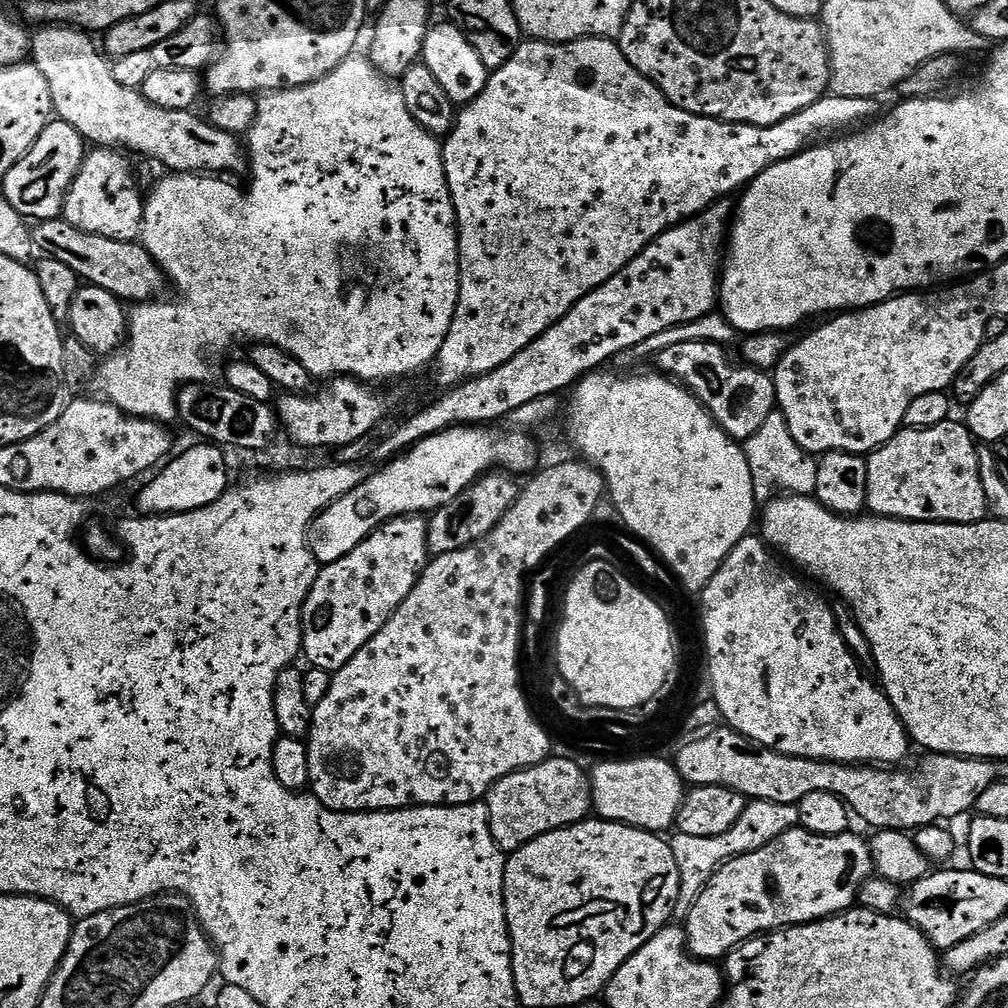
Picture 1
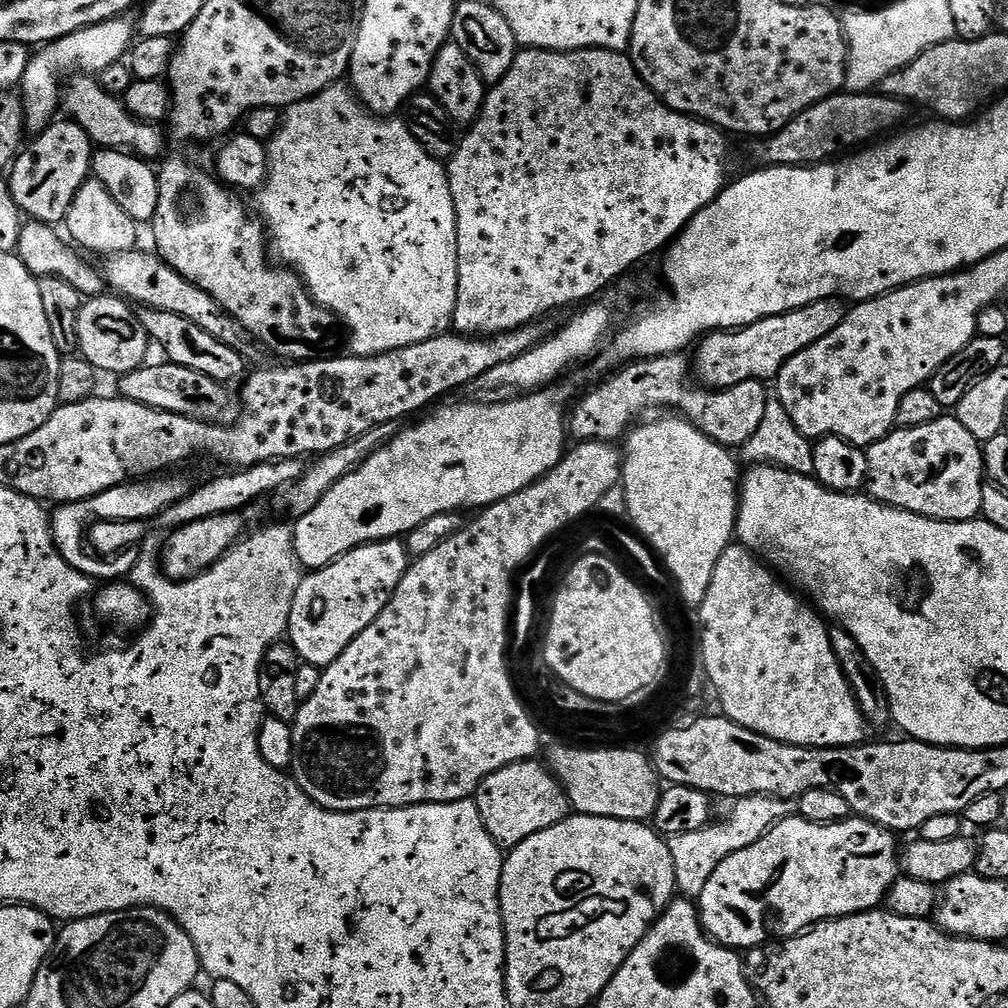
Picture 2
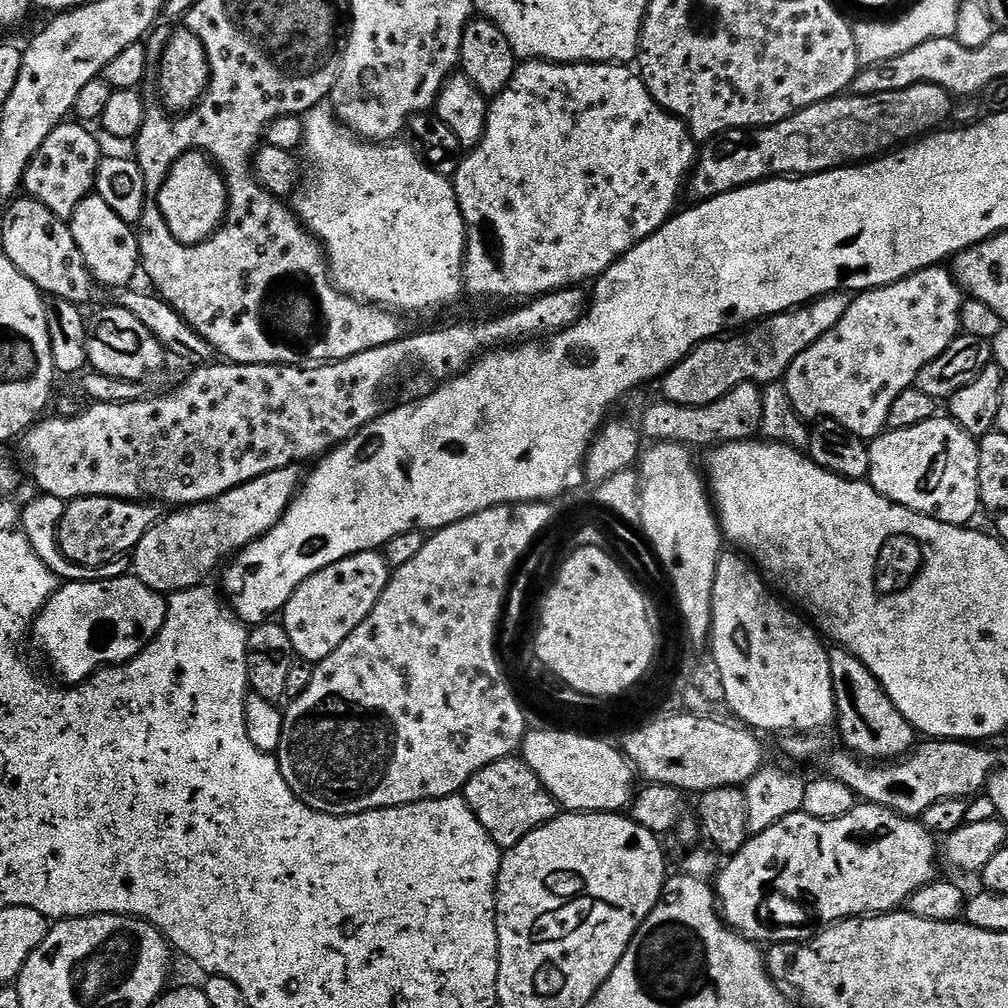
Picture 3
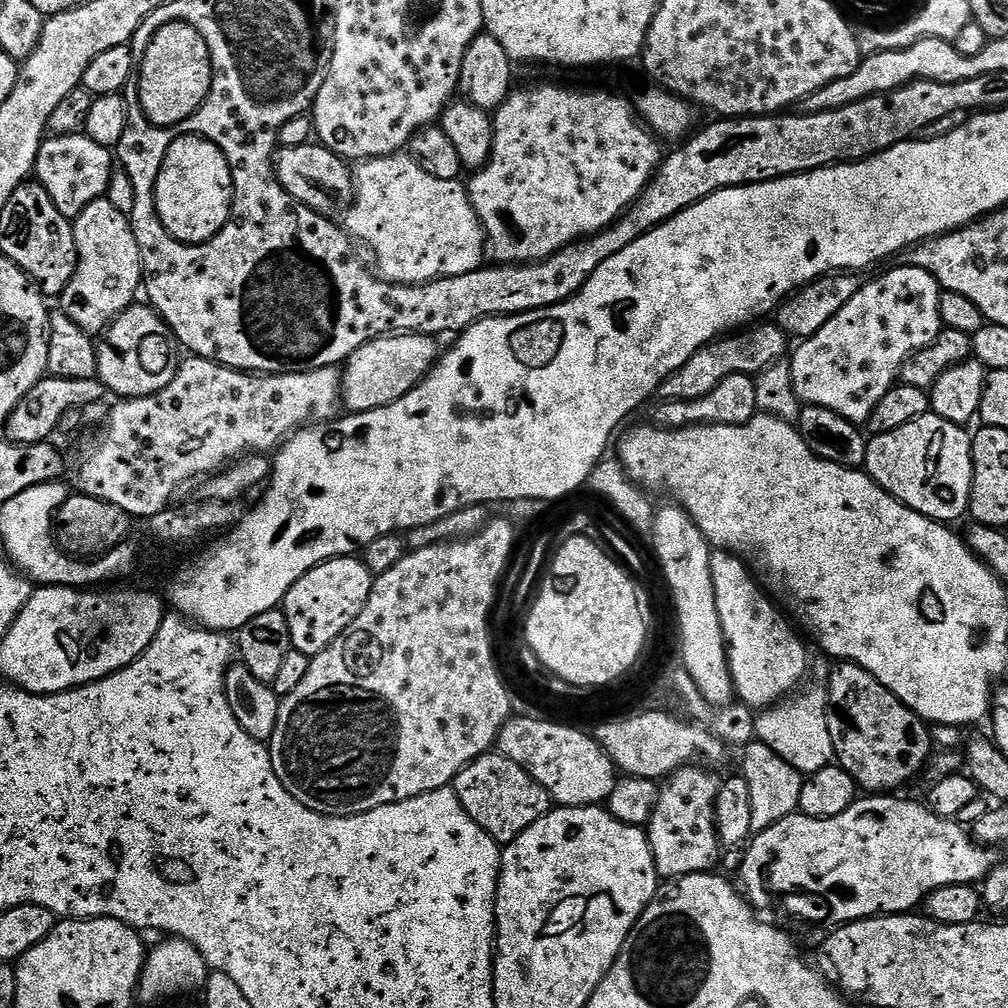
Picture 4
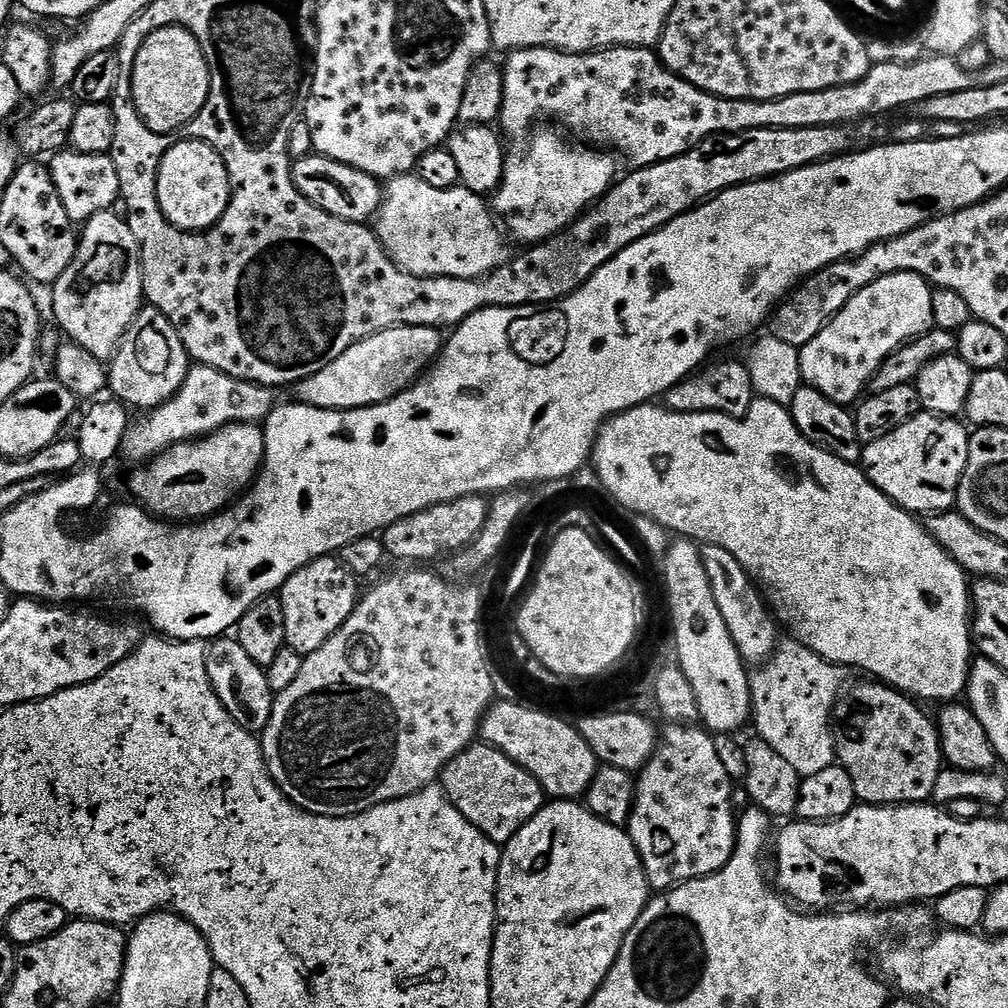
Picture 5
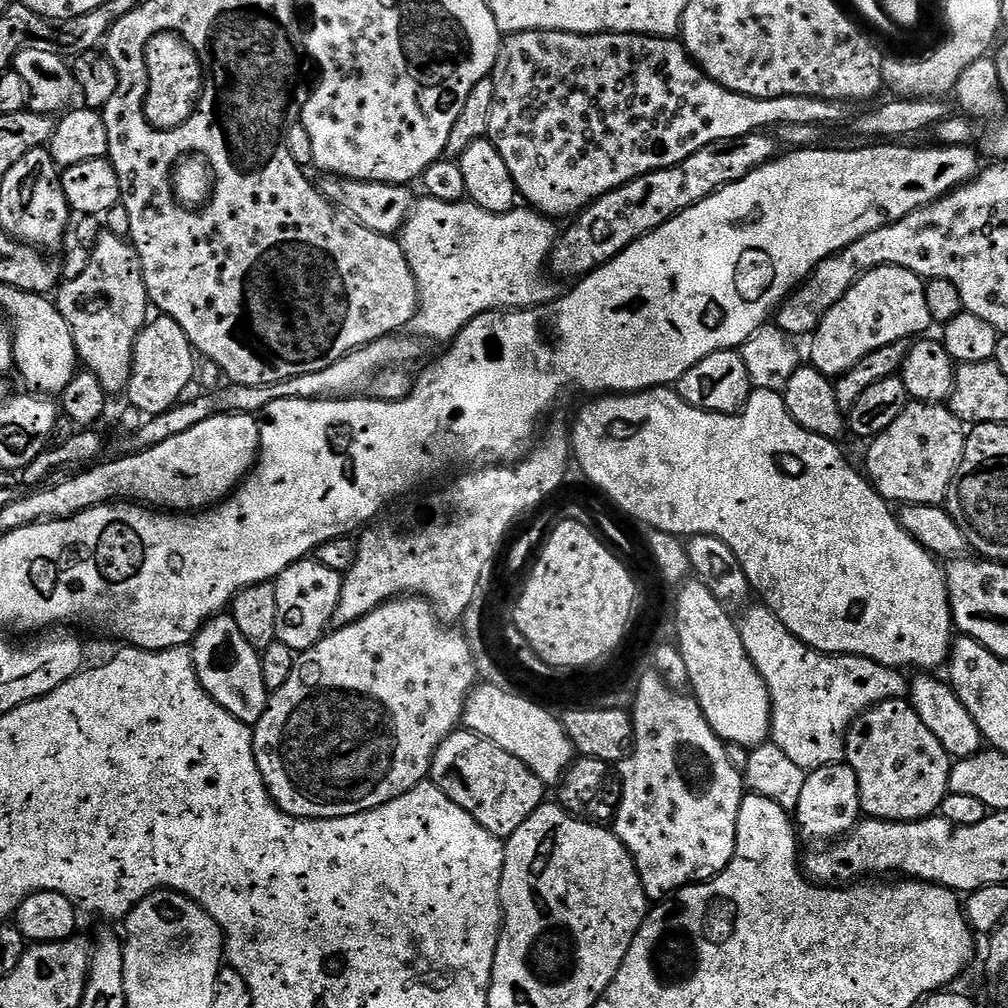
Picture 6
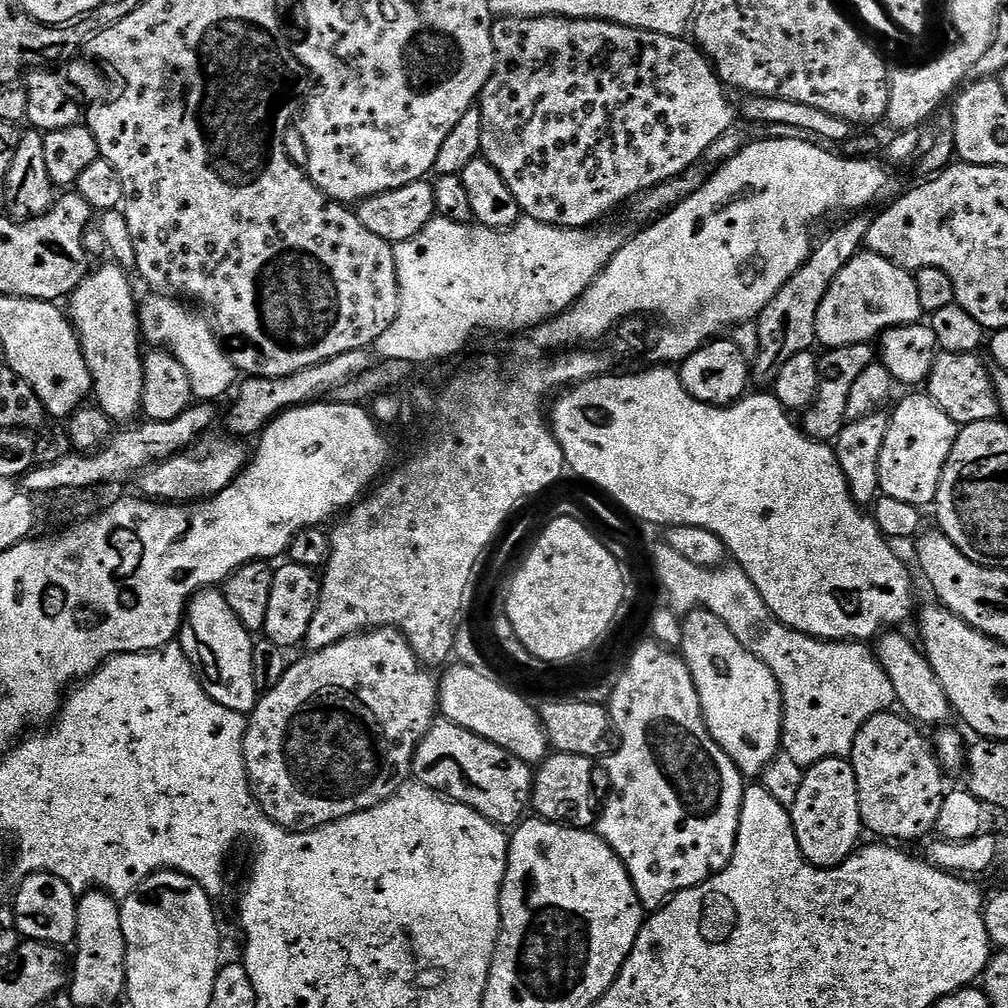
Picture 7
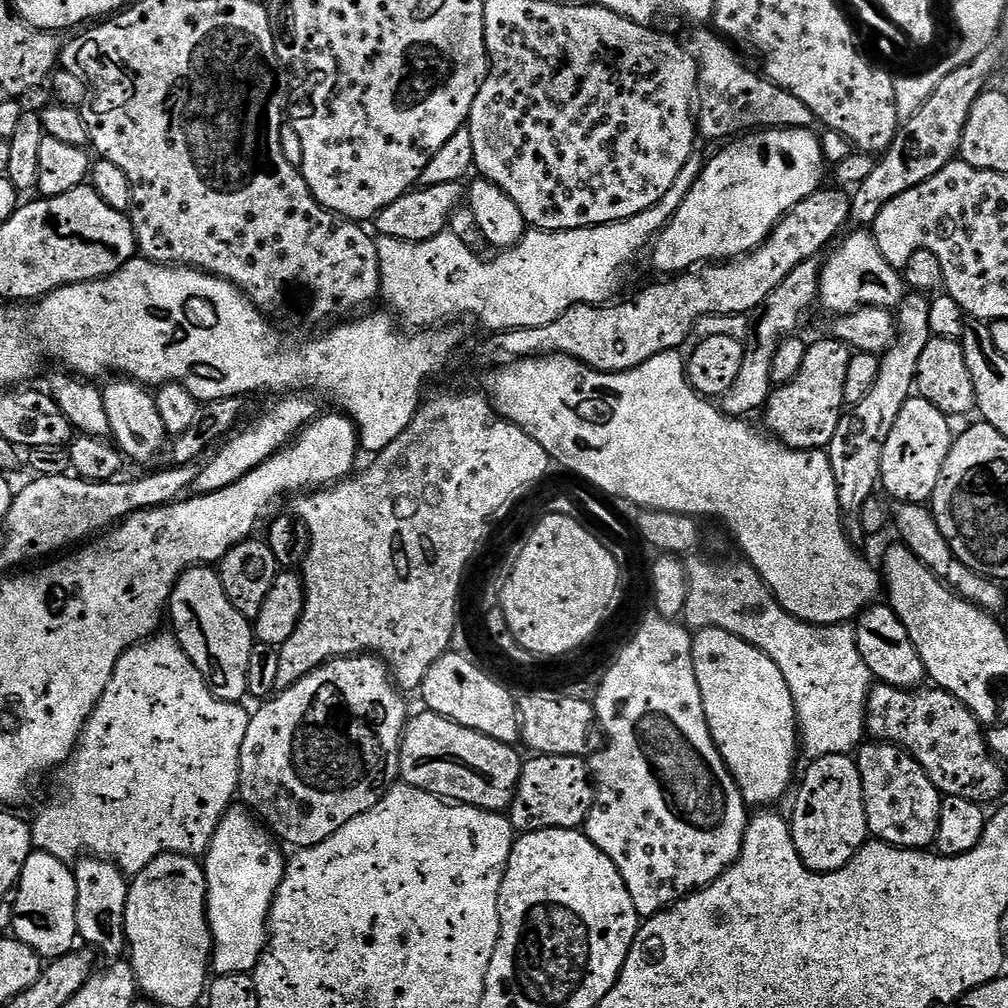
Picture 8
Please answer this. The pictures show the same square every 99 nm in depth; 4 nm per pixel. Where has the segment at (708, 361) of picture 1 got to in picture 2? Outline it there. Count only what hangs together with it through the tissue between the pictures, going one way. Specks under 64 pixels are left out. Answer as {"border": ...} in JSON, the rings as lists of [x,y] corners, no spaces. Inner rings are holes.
{"border":[[[653,354],[649,360],[628,362],[621,368],[624,369],[614,373],[609,380],[602,381],[597,388],[590,389],[570,408],[566,416],[566,432],[571,439],[573,436],[573,441],[616,442],[641,419],[640,412],[648,412],[651,408],[673,408],[676,411],[673,413],[689,420],[698,431],[723,448],[740,450],[750,434],[758,430],[762,418],[766,418],[766,402],[770,392],[764,389],[767,387],[761,381],[739,382],[736,386],[715,390],[697,386],[690,379],[690,360],[687,355]]]}

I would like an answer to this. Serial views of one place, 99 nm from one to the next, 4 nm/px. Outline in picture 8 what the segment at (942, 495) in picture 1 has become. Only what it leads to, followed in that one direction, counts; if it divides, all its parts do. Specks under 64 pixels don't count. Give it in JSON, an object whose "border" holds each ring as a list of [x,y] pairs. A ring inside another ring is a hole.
{"border":[[[913,395],[898,410],[898,418],[894,422],[894,430],[890,430],[890,438],[886,438],[886,446],[882,446],[880,459],[879,483],[893,496],[893,501],[902,504],[928,504],[940,481],[942,466],[946,462],[946,454],[950,454],[954,431],[949,417],[935,408],[929,400]]]}

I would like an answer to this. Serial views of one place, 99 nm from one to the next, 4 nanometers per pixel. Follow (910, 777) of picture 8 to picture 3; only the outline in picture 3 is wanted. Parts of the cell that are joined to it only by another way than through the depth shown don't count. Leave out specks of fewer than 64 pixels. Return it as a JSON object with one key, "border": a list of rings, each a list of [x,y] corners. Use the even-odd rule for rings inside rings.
{"border":[[[839,646],[828,648],[830,658],[830,682],[834,686],[834,702],[836,703],[836,718],[834,728],[840,731],[840,740],[845,749],[855,752],[857,756],[868,762],[891,762],[912,751],[918,740],[918,733],[915,728],[898,714],[894,702],[886,694],[884,687],[866,670],[866,666],[854,654],[850,654]]]}

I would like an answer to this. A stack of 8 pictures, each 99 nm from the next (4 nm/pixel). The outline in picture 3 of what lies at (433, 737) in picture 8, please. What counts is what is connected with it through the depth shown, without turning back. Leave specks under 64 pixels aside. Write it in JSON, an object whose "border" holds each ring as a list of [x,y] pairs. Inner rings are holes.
{"border":[[[513,754],[478,770],[470,782],[466,782],[462,799],[476,816],[476,822],[486,830],[493,842],[507,850],[513,848],[526,834],[544,824],[549,824],[558,814],[556,800],[542,786],[538,774],[519,755]]]}

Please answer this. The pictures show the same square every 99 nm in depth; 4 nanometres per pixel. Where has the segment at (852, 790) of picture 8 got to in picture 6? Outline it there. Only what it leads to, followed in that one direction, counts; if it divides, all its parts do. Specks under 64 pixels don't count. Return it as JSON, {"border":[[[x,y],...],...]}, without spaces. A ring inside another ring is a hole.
{"border":[[[846,762],[822,766],[816,771],[809,771],[805,786],[799,795],[794,811],[794,823],[801,833],[812,840],[832,842],[843,838],[856,827],[861,819],[860,799],[858,798],[858,778]]]}

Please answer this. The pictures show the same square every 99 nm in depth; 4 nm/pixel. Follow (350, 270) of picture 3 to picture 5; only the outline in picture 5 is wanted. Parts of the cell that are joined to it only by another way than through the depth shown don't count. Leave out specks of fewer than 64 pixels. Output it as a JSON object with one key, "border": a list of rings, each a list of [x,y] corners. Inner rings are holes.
{"border":[[[418,174],[393,176],[387,181],[374,231],[389,256],[411,276],[477,280],[510,259],[510,251],[504,245],[505,233],[498,227],[485,197],[476,196],[463,186],[437,190],[422,182]]]}

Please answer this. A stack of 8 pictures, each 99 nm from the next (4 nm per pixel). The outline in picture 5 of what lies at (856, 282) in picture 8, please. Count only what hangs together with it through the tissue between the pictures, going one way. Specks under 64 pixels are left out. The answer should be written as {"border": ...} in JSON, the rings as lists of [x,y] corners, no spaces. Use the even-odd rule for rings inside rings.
{"border":[[[913,272],[890,274],[858,290],[858,294],[854,294],[854,298],[850,298],[850,302],[842,306],[837,316],[806,347],[800,349],[803,383],[817,388],[834,403],[843,406],[855,405],[865,395],[866,389],[880,371],[882,362],[887,356],[894,354],[894,350],[898,350],[903,344],[909,344],[914,338],[926,334],[934,327],[933,303],[931,302],[933,291],[933,285],[929,284],[923,276]]]}

